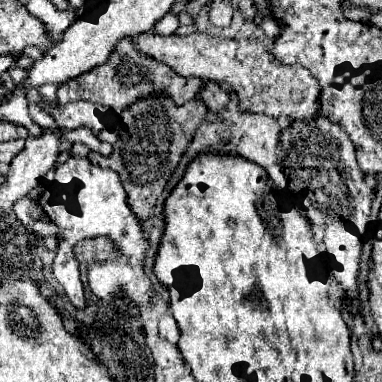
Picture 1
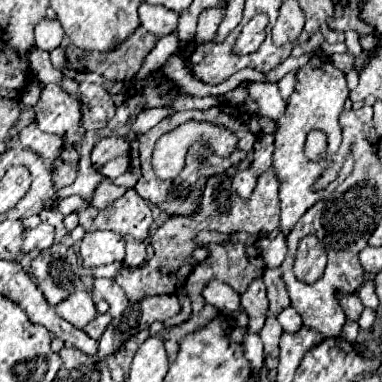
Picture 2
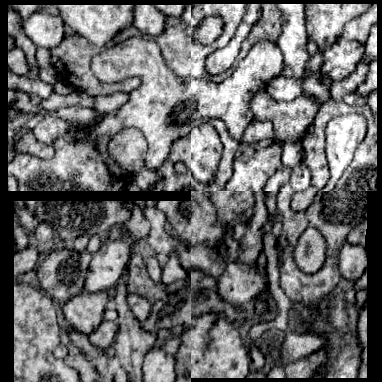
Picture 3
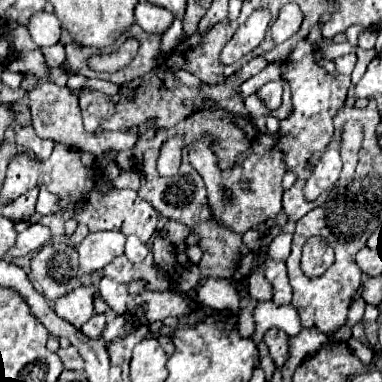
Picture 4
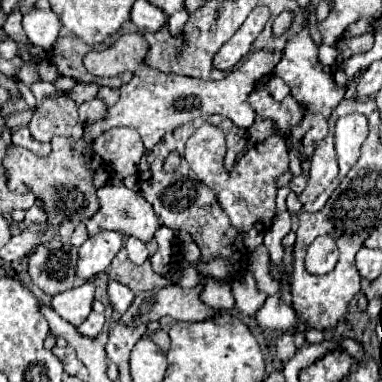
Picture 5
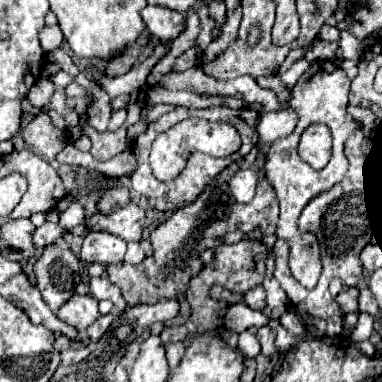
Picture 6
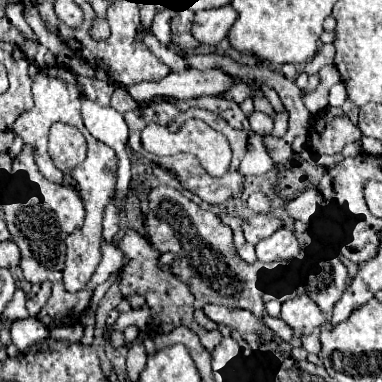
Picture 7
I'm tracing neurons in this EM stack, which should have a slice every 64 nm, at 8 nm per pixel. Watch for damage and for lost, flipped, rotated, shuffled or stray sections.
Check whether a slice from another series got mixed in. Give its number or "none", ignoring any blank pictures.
1

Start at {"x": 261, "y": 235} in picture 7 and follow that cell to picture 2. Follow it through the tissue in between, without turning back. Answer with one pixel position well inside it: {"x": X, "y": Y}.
{"x": 131, "y": 217}

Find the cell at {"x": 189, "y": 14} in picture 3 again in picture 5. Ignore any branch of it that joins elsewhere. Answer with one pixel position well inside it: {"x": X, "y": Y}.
{"x": 176, "y": 24}

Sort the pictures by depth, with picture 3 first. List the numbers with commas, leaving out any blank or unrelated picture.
3, 5, 4, 2, 6, 7

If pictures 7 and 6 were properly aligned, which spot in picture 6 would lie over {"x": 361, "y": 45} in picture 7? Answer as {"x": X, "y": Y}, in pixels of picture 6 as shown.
{"x": 20, "y": 45}

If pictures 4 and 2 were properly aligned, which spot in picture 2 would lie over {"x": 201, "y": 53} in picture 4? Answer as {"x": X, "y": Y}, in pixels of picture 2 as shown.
{"x": 201, "y": 53}

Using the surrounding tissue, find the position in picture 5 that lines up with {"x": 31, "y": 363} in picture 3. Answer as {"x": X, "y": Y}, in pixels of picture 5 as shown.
{"x": 18, "y": 354}

